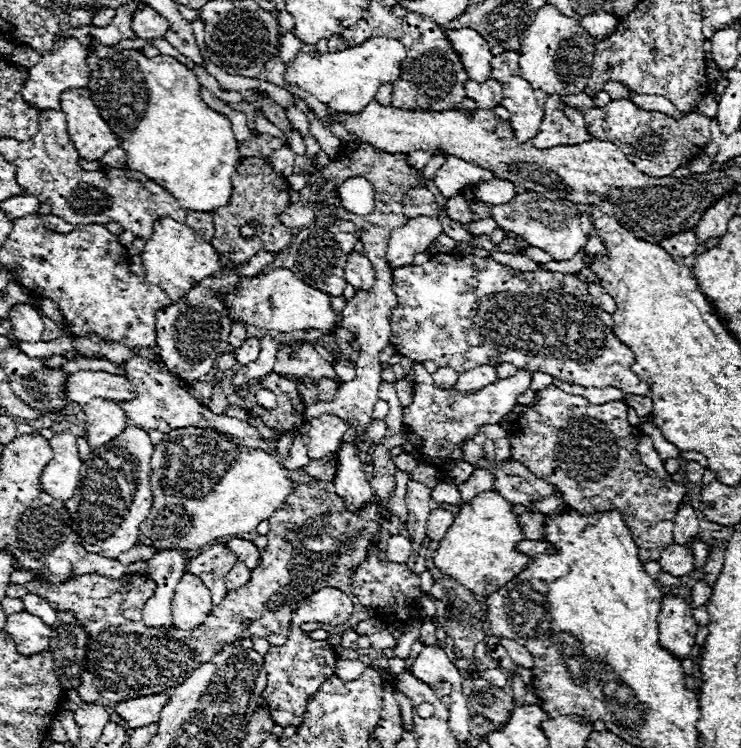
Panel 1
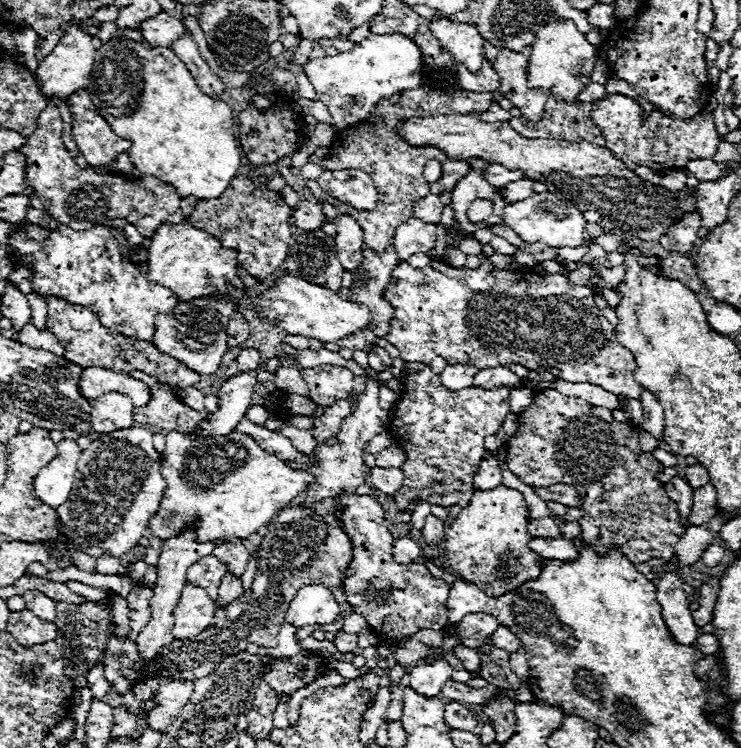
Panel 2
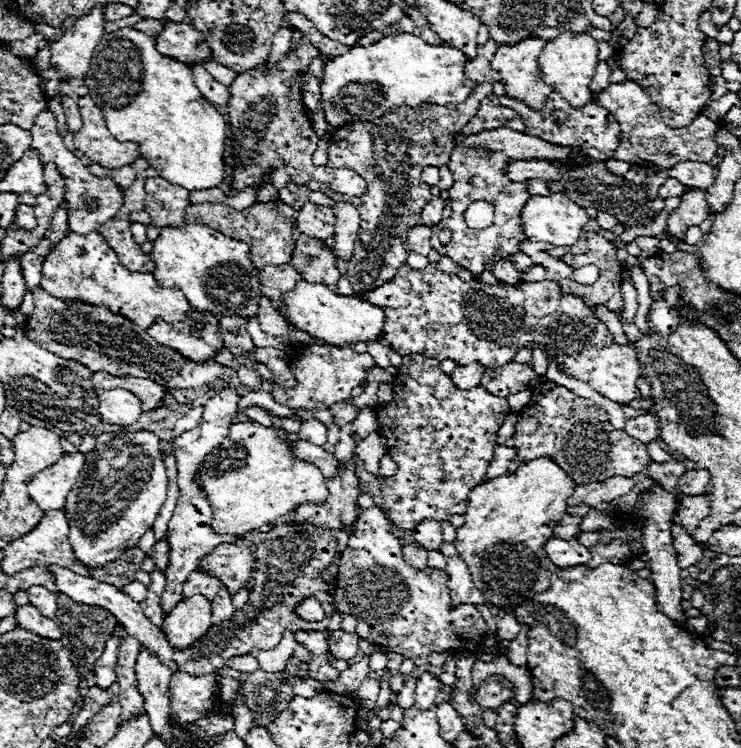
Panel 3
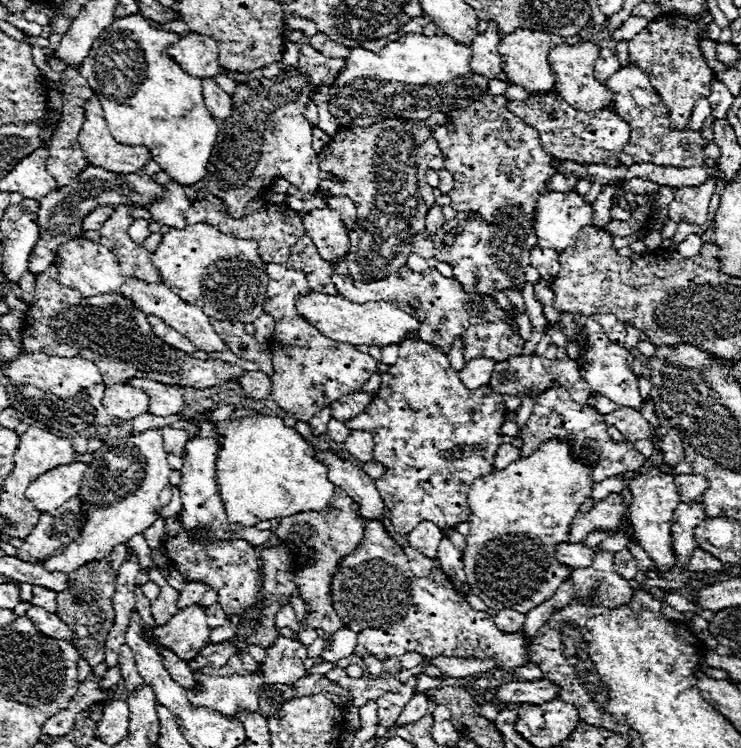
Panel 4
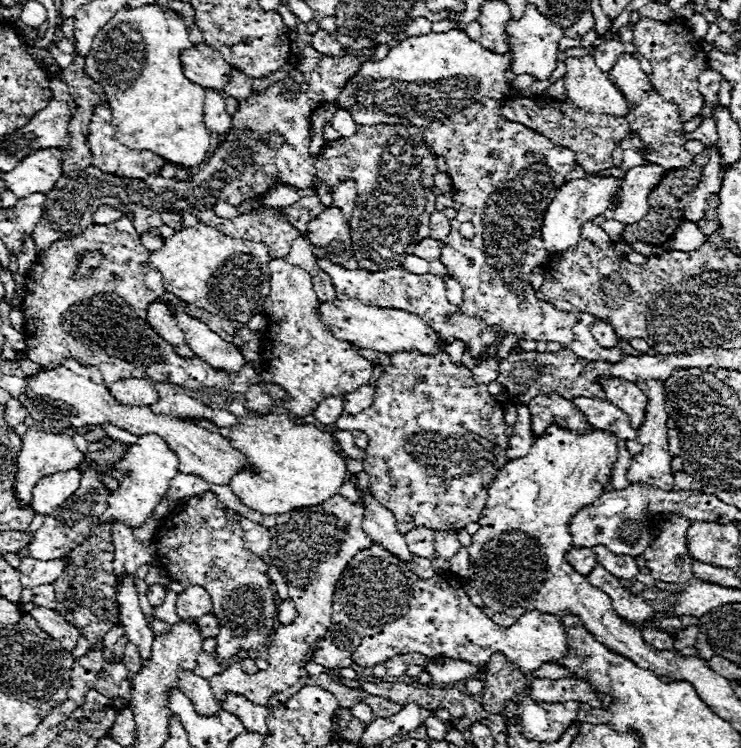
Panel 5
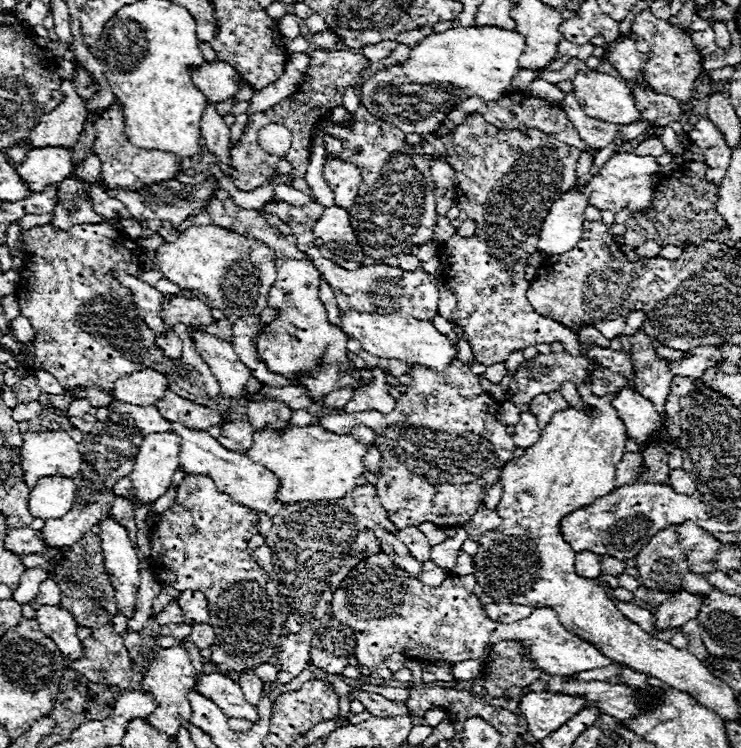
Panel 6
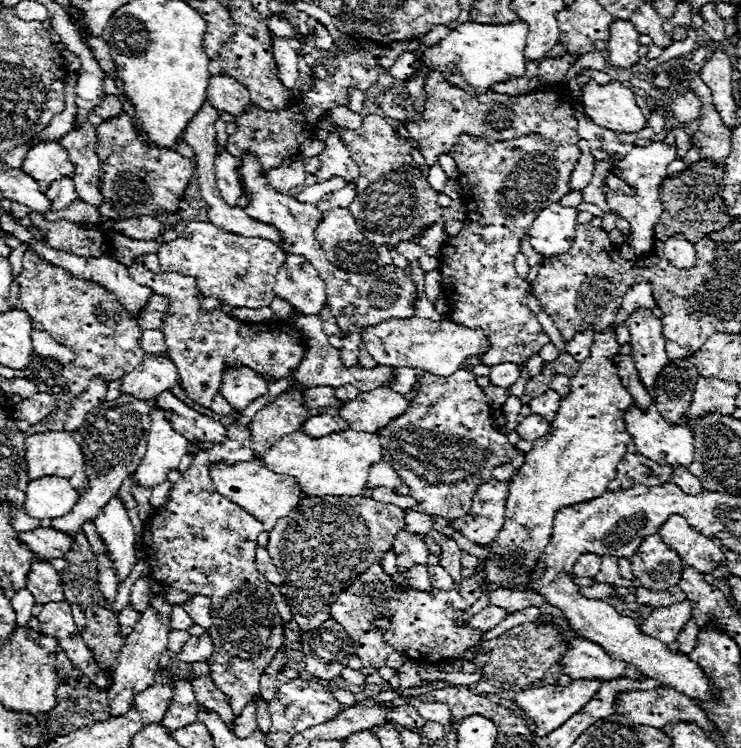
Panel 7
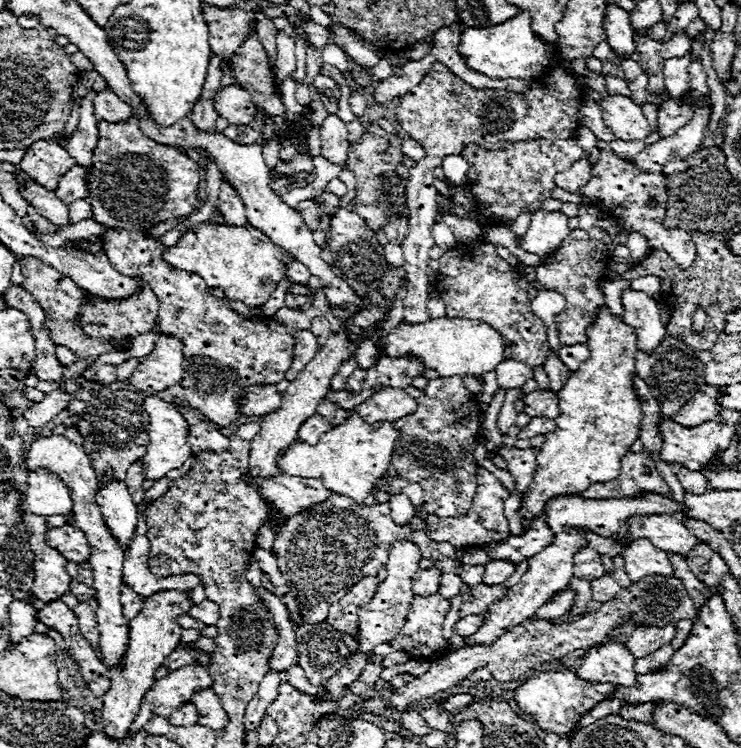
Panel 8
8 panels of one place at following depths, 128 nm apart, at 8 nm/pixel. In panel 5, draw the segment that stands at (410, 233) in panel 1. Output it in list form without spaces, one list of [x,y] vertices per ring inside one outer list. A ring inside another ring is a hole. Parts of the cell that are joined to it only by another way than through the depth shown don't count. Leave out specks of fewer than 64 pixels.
[[[424,238],[420,244],[414,246],[414,254],[426,262],[432,262],[432,260],[438,260],[440,258],[440,246],[442,242],[440,240],[434,240],[434,238]]]

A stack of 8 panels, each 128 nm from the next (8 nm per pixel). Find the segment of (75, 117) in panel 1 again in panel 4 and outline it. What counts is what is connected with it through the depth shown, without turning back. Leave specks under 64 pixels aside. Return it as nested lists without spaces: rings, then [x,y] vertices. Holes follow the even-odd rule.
[[[92,98],[84,104],[84,114],[86,114],[86,120],[80,130],[80,146],[84,148],[84,154],[92,166],[100,166],[100,168],[106,168],[116,174],[134,174],[134,172],[140,172],[144,168],[144,164],[152,160],[150,152],[144,146],[124,146],[110,136],[106,120],[102,116],[104,114],[102,106],[96,98]]]

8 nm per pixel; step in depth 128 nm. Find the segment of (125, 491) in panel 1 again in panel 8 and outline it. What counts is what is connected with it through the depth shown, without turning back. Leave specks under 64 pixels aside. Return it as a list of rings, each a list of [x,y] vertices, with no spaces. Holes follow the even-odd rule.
[[[148,396],[144,400],[142,408],[150,418],[150,444],[148,444],[148,452],[144,456],[144,464],[146,464],[144,474],[150,480],[158,480],[158,478],[166,476],[170,470],[182,466],[192,456],[192,450],[190,450],[190,444],[188,444],[188,422],[178,412],[176,404],[164,402],[156,396]],[[14,600],[10,608],[10,642],[16,644],[20,638],[34,634],[36,624],[38,624],[36,610],[26,602]]]

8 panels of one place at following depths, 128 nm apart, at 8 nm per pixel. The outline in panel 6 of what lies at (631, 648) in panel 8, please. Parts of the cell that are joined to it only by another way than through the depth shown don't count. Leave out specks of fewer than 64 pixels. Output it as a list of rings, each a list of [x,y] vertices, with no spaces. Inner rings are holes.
[[[682,590],[680,596],[672,596],[658,606],[658,610],[654,612],[654,628],[658,632],[680,630],[688,620],[696,618],[700,604],[702,604],[700,596]]]

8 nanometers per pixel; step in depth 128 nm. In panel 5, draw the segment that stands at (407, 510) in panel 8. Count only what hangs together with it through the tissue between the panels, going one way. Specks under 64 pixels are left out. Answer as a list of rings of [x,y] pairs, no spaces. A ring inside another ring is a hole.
[[[436,530],[436,542],[434,542],[434,550],[438,556],[442,558],[452,558],[458,548],[460,548],[460,542],[456,538],[454,532],[444,532],[444,530]]]

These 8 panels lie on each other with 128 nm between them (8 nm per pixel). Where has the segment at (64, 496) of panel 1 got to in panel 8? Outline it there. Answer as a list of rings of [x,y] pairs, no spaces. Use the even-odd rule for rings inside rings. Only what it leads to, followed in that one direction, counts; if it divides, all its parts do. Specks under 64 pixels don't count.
[[[44,468],[30,470],[26,478],[26,498],[22,502],[22,512],[36,516],[68,514],[72,510],[72,498],[68,486],[52,472]]]

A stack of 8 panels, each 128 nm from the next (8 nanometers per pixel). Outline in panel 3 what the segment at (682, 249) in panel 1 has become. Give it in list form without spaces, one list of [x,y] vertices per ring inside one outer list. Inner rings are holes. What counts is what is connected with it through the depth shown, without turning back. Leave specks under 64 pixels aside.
[[[694,188],[682,194],[680,206],[668,216],[668,228],[676,238],[684,240],[686,230],[690,226],[700,226],[708,216],[710,216],[710,210],[708,210],[706,194],[704,190]]]

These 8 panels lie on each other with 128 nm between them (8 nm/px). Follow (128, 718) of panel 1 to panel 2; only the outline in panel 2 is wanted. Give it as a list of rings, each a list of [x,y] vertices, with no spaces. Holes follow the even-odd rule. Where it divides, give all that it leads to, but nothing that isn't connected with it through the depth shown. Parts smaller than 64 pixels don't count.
[[[190,680],[164,682],[158,690],[156,710],[146,712],[144,708],[138,708],[138,712],[142,718],[148,720],[148,724],[154,730],[164,732],[164,728],[170,728],[170,724],[174,724],[174,720],[180,716],[182,708],[190,702],[192,692],[194,692],[194,682]]]

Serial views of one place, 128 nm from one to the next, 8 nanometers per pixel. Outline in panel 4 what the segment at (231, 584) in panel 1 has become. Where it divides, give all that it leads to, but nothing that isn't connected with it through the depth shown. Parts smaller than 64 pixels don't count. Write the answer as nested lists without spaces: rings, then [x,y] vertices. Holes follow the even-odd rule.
[[[218,602],[206,608],[206,618],[208,618],[206,622],[208,622],[208,626],[210,626],[210,628],[218,628],[218,626],[224,626],[224,624],[228,622],[226,612],[220,608],[220,604],[218,604]]]

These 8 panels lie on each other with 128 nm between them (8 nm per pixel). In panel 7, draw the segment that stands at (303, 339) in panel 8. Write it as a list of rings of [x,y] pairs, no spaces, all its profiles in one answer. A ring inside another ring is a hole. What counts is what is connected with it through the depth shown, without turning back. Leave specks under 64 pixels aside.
[[[294,370],[282,380],[270,382],[268,396],[264,396],[264,400],[254,400],[250,408],[240,414],[238,422],[226,428],[228,434],[222,444],[214,444],[212,448],[196,454],[190,468],[182,472],[182,478],[172,486],[168,502],[154,510],[150,526],[146,526],[142,534],[144,552],[150,556],[152,574],[158,582],[166,582],[172,588],[202,594],[212,600],[212,616],[220,618],[220,622],[210,630],[212,638],[218,638],[212,640],[214,654],[208,658],[210,678],[226,694],[234,718],[238,718],[250,698],[258,694],[260,674],[282,646],[284,622],[276,610],[272,594],[268,592],[266,578],[254,566],[254,552],[258,546],[256,538],[264,530],[262,522],[214,490],[210,466],[216,462],[236,464],[254,460],[250,432],[244,426],[260,408],[272,402],[280,392],[288,390],[290,380],[294,378],[292,374]],[[242,592],[246,592],[244,598],[228,598]]]

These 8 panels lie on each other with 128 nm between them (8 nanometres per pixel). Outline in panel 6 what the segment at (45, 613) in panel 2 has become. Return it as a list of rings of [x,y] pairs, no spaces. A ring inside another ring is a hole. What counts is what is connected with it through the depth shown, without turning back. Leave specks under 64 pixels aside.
[[[46,578],[40,584],[40,592],[38,592],[34,602],[40,604],[40,606],[44,606],[44,604],[60,604],[60,588],[58,588],[58,584],[52,578]]]

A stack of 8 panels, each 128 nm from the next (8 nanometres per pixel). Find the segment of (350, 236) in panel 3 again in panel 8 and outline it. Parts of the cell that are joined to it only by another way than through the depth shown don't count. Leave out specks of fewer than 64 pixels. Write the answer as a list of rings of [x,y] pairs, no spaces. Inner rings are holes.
[[[328,114],[320,128],[321,156],[330,160],[332,164],[344,166],[348,160],[348,148],[350,148],[346,124],[338,116]]]

